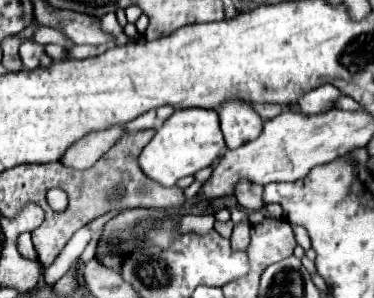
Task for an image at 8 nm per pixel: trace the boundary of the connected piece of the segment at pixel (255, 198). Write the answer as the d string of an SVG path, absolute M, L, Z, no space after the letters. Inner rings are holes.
M240 182L236 186L236 200L240 206L248 208L248 210L262 210L266 204L262 200L262 186L252 186L250 182Z

